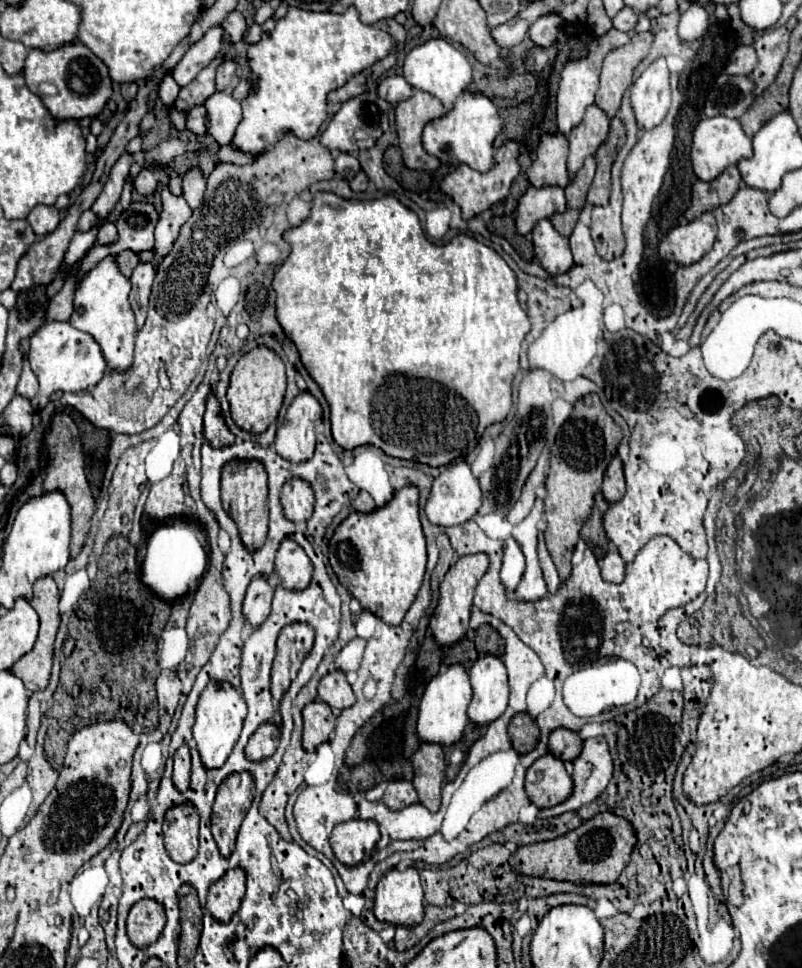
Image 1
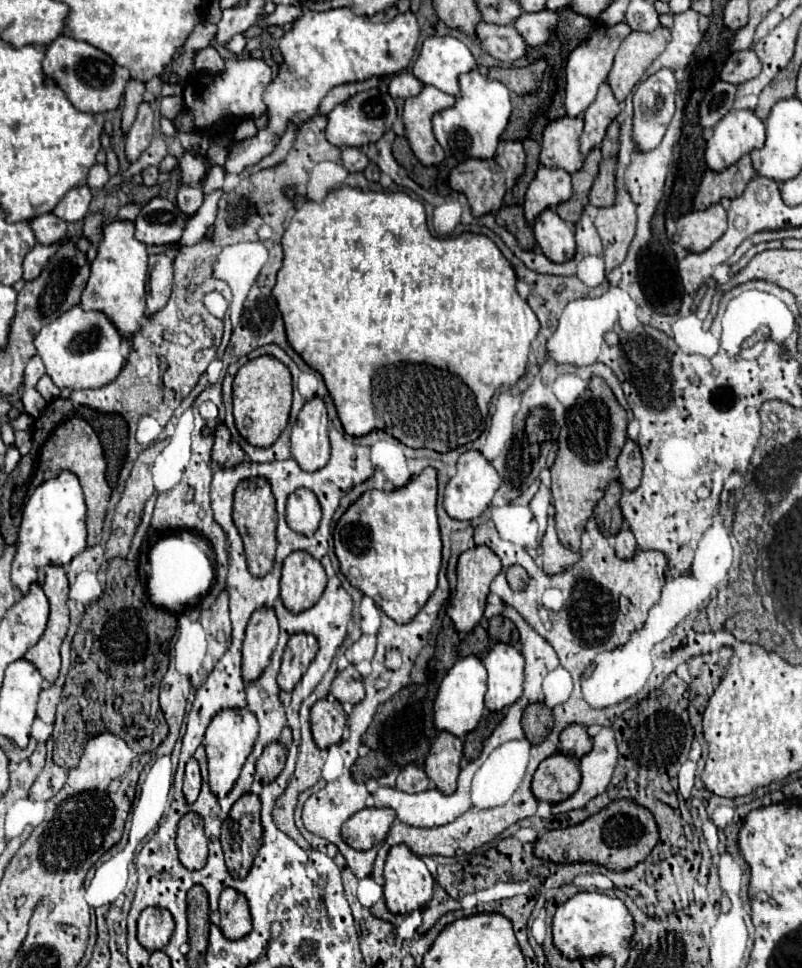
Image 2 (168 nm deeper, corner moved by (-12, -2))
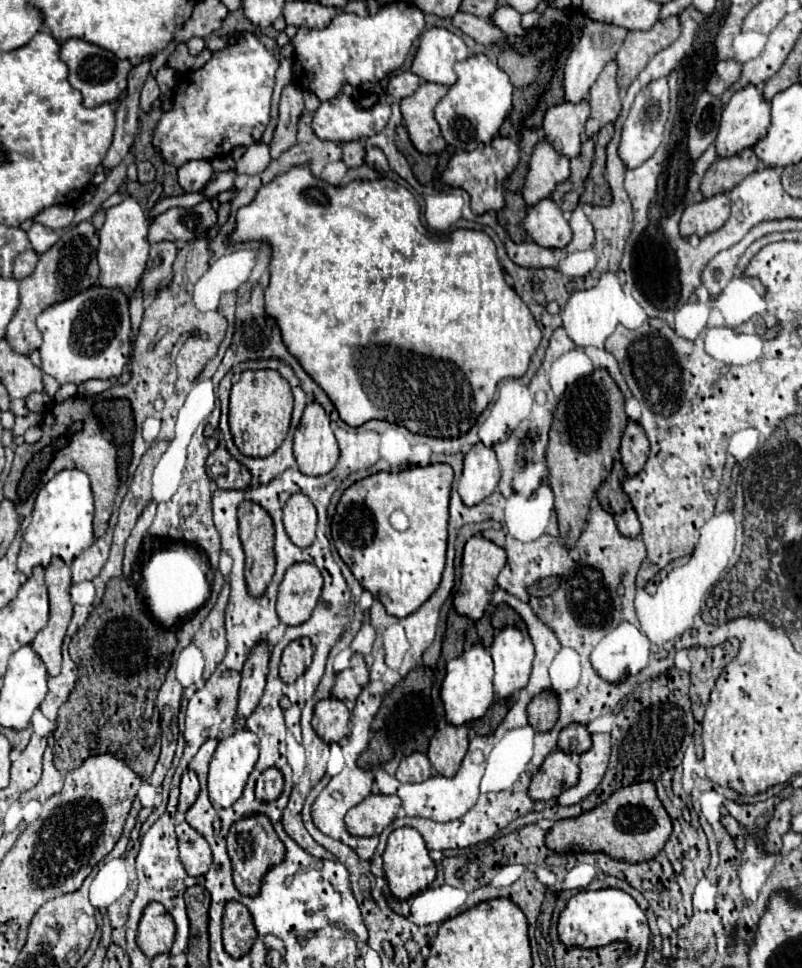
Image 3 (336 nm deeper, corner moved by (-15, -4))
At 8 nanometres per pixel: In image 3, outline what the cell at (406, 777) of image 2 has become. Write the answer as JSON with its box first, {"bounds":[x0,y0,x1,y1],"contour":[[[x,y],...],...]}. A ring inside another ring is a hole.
{"bounds":[396,752,432,784],"contour":[[[414,752],[410,754],[408,758],[404,758],[398,766],[398,772],[396,772],[396,778],[400,782],[410,782],[410,784],[416,784],[416,782],[424,782],[432,776],[432,766],[430,766],[430,760],[426,754],[420,754],[420,752]]]}

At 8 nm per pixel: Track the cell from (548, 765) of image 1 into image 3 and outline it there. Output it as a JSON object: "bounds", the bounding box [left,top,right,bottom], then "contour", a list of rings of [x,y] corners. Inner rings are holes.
{"bounds":[530,750,580,800],"contour":[[[556,750],[546,756],[540,770],[532,776],[530,798],[532,800],[550,800],[558,798],[564,790],[578,784],[580,768],[574,758],[562,750]]]}

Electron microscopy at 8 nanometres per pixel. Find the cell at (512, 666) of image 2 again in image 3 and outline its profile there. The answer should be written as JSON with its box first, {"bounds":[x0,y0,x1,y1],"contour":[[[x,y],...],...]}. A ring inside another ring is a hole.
{"bounds":[490,628,534,700],"contour":[[[504,628],[490,648],[494,660],[494,692],[506,700],[528,684],[534,660],[534,646],[528,634],[516,628]]]}

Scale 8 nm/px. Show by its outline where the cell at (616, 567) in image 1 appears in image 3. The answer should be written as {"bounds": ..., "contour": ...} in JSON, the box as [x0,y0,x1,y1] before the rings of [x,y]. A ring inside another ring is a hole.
{"bounds":[614,508,640,538],"contour":[[[630,508],[626,510],[624,514],[620,516],[614,516],[616,518],[616,526],[618,526],[618,532],[626,538],[636,538],[640,536],[640,522],[636,518],[636,512]]]}

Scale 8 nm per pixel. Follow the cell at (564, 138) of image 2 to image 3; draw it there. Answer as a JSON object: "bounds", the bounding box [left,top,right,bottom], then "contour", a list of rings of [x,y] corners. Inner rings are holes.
{"bounds":[542,100,590,160],"contour":[[[586,100],[580,104],[564,102],[560,106],[552,106],[544,116],[542,134],[558,154],[572,160],[580,154],[580,144],[582,144],[580,134],[584,130],[588,116],[590,116],[590,106]]]}

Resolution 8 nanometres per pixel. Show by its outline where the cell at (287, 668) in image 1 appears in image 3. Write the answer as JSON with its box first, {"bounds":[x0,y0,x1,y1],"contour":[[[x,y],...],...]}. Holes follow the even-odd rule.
{"bounds":[280,638,314,684],"contour":[[[298,638],[298,640],[290,642],[284,648],[282,662],[280,662],[282,682],[286,682],[286,684],[296,682],[306,672],[306,668],[310,668],[312,654],[314,654],[314,646],[312,646],[310,638]]]}

